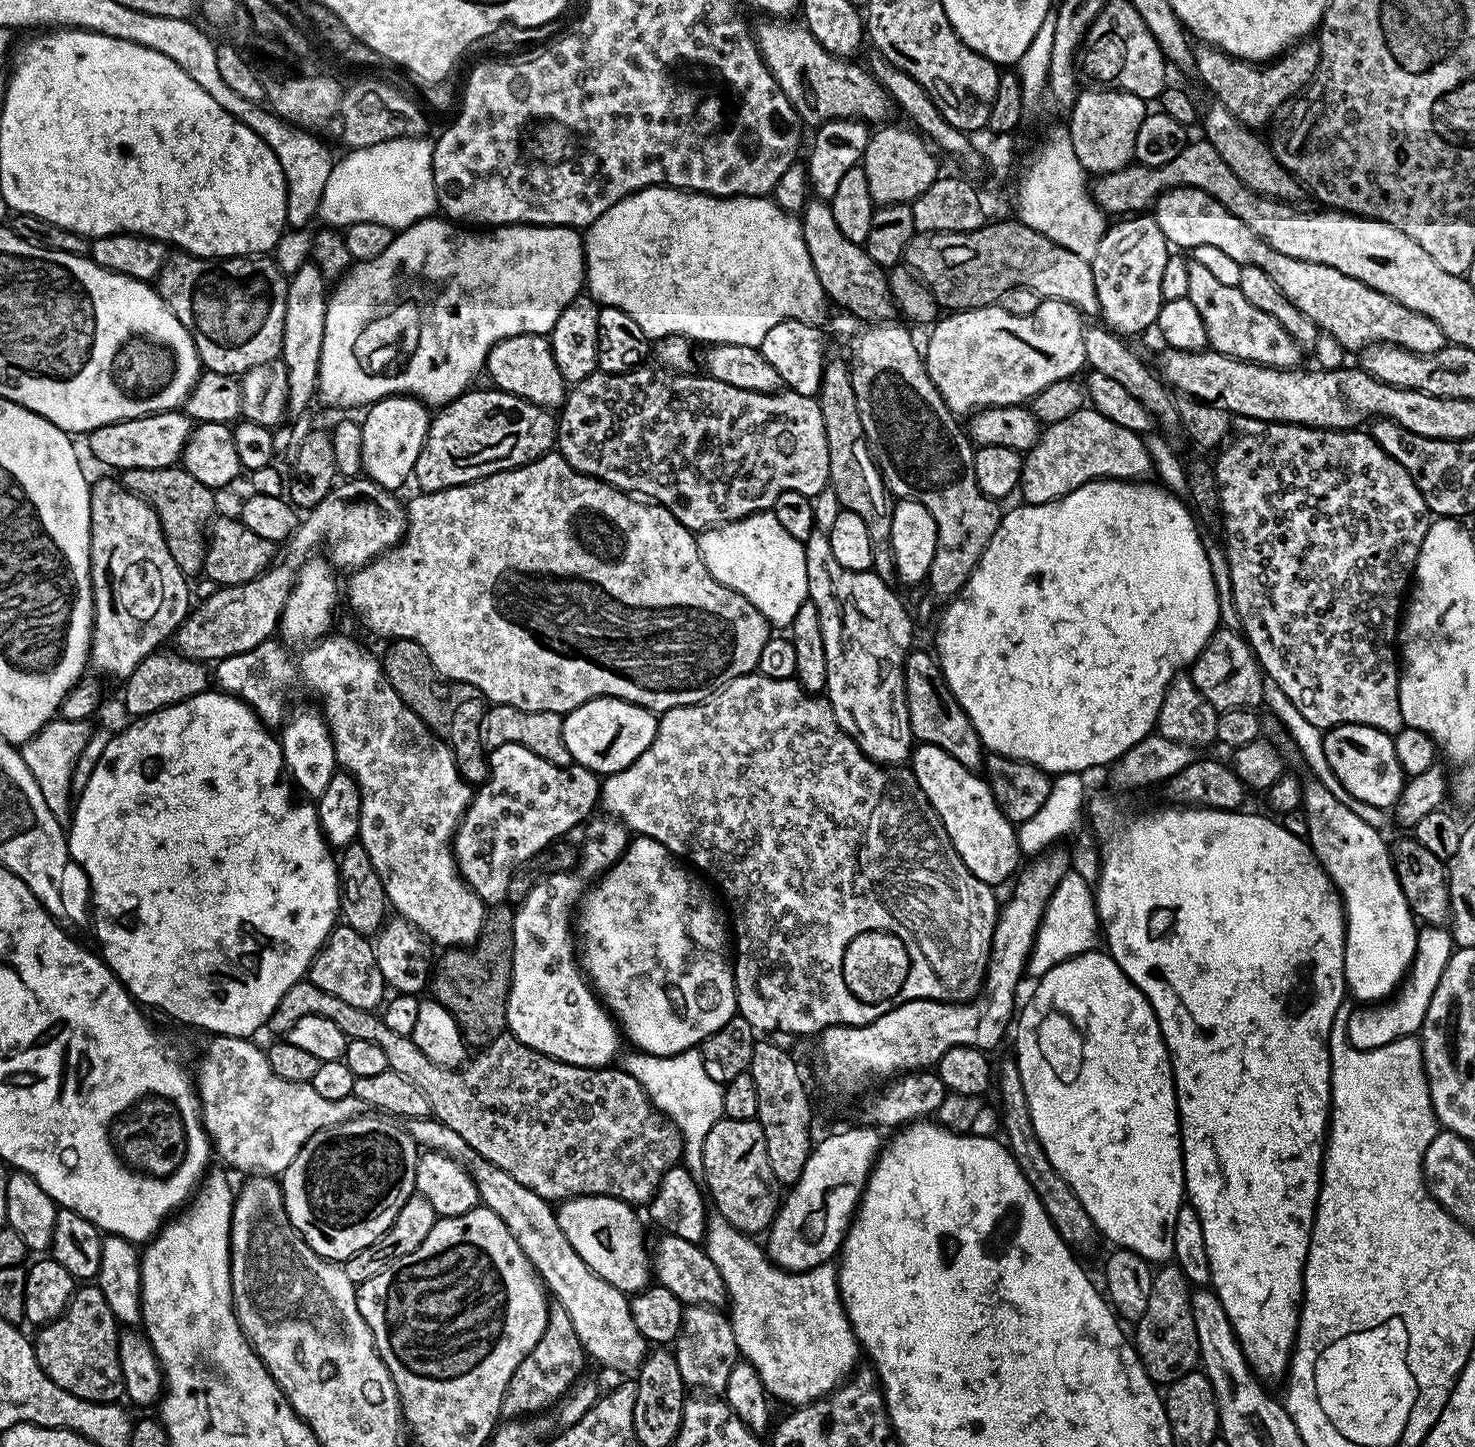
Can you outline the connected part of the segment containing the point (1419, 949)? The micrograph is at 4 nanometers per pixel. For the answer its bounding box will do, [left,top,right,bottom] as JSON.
[1347,942,1453,1050]

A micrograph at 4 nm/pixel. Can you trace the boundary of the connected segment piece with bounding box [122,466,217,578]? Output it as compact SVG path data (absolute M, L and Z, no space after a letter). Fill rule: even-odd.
M182 466L171 468L126 468L122 472L122 483L136 496L146 500L160 523L166 546L174 557L174 562L184 571L185 577L192 578L204 567L204 549L206 547L206 529L217 511L213 489L202 486ZM213 511L213 512L212 512Z

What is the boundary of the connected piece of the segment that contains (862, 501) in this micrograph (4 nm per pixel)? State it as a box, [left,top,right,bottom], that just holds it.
[818,355,896,581]

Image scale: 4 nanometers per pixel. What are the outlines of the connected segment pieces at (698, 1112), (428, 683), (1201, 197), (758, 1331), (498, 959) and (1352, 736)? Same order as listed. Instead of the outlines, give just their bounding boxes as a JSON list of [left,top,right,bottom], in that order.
[[622,1050,725,1176],[382,639,490,781],[1154,188,1446,356],[702,1210,858,1406],[430,903,516,1046],[1323,724,1406,810]]

